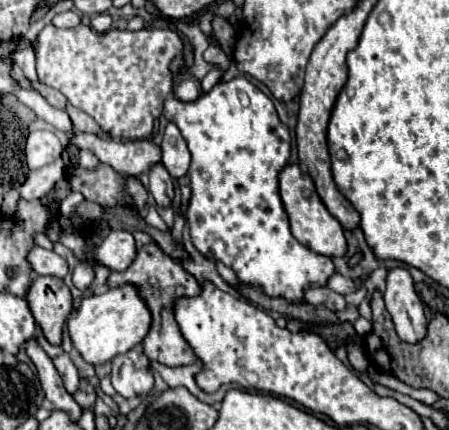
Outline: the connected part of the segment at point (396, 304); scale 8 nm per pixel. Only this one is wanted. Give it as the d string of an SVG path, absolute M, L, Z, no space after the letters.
M397 266L387 274L385 306L393 316L397 334L405 342L419 342L425 336L428 320L423 314L423 304L413 288L409 270Z

